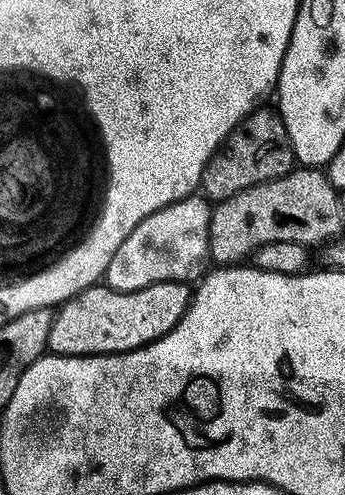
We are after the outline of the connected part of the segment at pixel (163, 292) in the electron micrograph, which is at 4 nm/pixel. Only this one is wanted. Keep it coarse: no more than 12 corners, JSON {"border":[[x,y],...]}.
{"border":[[185,281],[116,291],[105,283],[57,306],[47,350],[128,353],[170,333]]}

